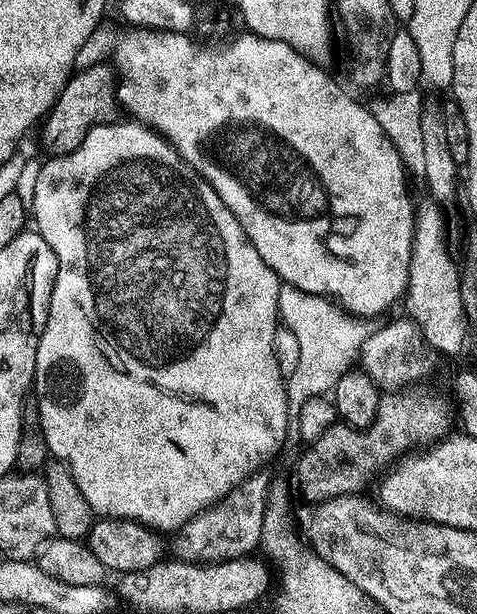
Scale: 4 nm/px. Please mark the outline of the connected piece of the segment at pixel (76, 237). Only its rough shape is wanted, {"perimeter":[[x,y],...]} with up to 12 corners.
{"perimeter":[[146,124],[32,184],[34,394],[175,533],[290,436],[280,277]]}

